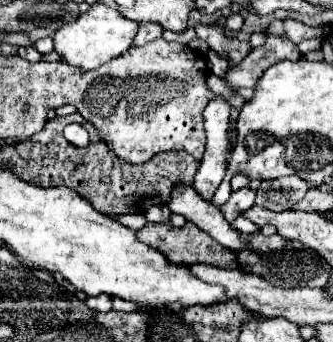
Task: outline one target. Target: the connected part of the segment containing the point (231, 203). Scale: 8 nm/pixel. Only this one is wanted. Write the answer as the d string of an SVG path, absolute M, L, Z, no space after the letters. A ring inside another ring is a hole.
M243 187L243 189L231 193L231 199L221 207L221 211L225 213L227 221L233 221L233 219L239 217L241 211L251 209L253 205L255 205L255 189Z

